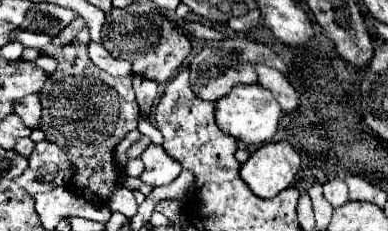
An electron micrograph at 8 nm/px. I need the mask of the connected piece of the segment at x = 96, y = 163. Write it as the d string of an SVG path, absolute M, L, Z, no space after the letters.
M85 26L69 46L65 46L65 48L51 48L49 46L43 50L45 54L57 58L59 66L49 76L43 92L39 94L39 98L43 100L43 126L41 126L41 130L47 134L47 140L51 140L51 142L59 144L61 148L67 148L67 152L71 152L71 160L75 160L75 166L79 168L79 174L71 182L71 188L75 192L79 192L81 196L85 196L87 200L105 202L111 196L111 190L115 188L117 174L121 172L121 168L113 162L115 158L111 156L111 152L125 138L127 132L137 130L139 104L135 100L135 92L131 88L129 76L111 78L109 74L105 74L99 66L95 66L89 60L89 56L87 56L89 42L91 42L91 36L89 36L89 28Z

